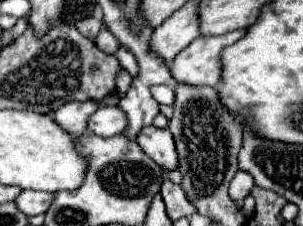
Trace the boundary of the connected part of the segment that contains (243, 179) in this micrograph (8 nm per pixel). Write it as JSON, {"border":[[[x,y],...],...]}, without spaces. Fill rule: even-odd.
{"border":[[[239,171],[233,179],[231,179],[231,187],[229,187],[229,197],[233,199],[233,203],[241,203],[249,193],[251,189],[255,187],[253,179],[249,173],[245,171]]]}

